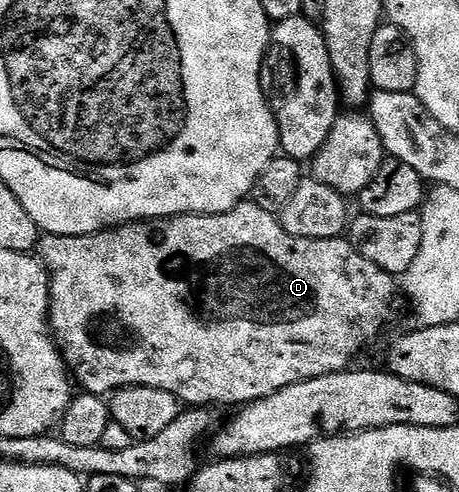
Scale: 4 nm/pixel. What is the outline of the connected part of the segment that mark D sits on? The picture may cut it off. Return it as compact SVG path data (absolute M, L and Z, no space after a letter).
M243 201L222 215L174 215L167 219L127 223L93 235L45 235L39 243L39 255L51 280L49 325L79 387L81 382L80 390L109 397L125 387L154 387L176 395L182 404L193 409L205 409L210 405L218 408L248 405L256 399L271 397L271 393L279 393L279 389L287 389L287 385L346 370L352 364L349 362L380 333L381 327L388 325L397 295L399 299L398 280L371 265L348 238L296 239L283 229L278 216L267 213L267 209L259 209L252 201Z

